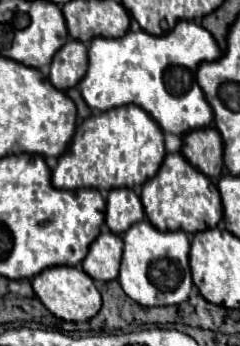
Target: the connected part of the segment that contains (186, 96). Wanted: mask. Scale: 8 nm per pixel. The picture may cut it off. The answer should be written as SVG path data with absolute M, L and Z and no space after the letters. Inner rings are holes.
M179 21L167 35L149 35L147 31L129 31L119 39L97 37L89 45L89 69L79 91L85 91L85 103L91 109L109 111L113 107L135 103L143 107L163 131L185 135L193 129L209 127L213 109L207 103L195 75L203 61L215 61L221 49L213 35L193 21Z

